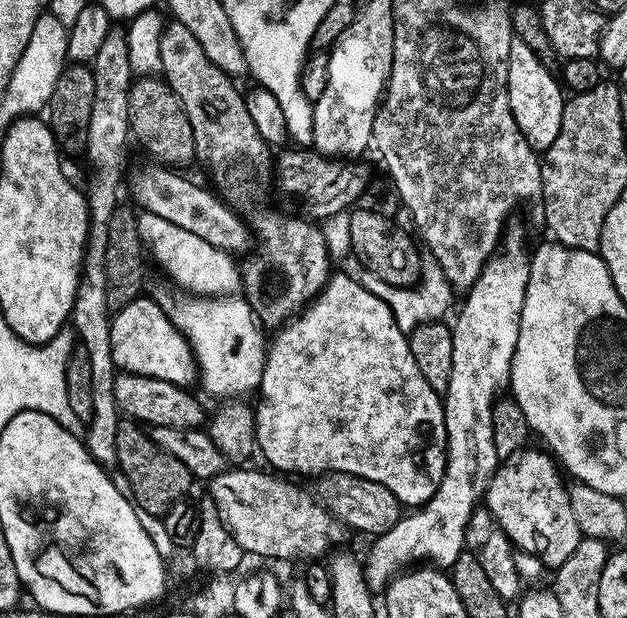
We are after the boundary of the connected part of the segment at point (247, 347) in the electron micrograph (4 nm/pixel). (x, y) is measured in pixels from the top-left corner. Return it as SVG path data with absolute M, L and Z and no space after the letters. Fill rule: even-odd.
M157 288L151 292L151 296L167 314L172 324L189 339L193 357L197 359L200 387L205 387L211 395L219 396L218 398L241 398L245 396L244 392L256 393L261 387L265 369L267 336L265 340L266 333L244 295L199 296L184 290L169 288Z

